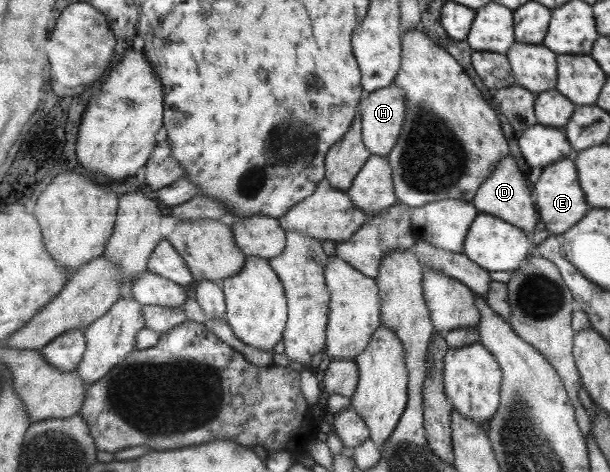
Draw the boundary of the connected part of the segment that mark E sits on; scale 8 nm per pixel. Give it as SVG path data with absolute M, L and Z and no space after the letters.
M573 159L561 160L545 167L539 181L534 184L537 206L541 206L542 221L546 224L548 232L554 236L561 237L573 226L577 226L577 222L591 210L587 196L579 186L579 178L576 162Z

